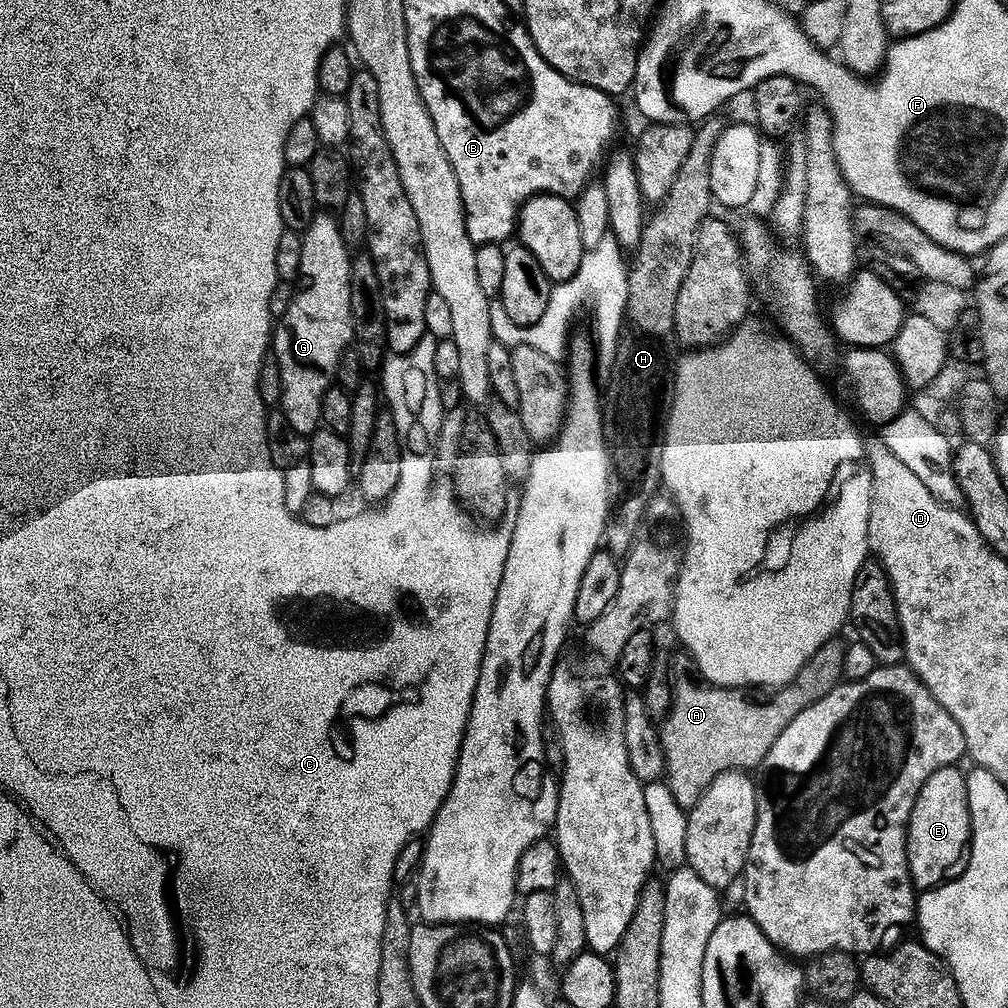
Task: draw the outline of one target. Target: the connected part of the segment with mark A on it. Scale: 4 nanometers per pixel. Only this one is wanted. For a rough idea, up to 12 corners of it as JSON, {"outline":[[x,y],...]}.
{"outline":[[826,641],[775,690],[711,685],[672,660],[664,776],[694,807],[724,771],[759,769],[844,680]]}

